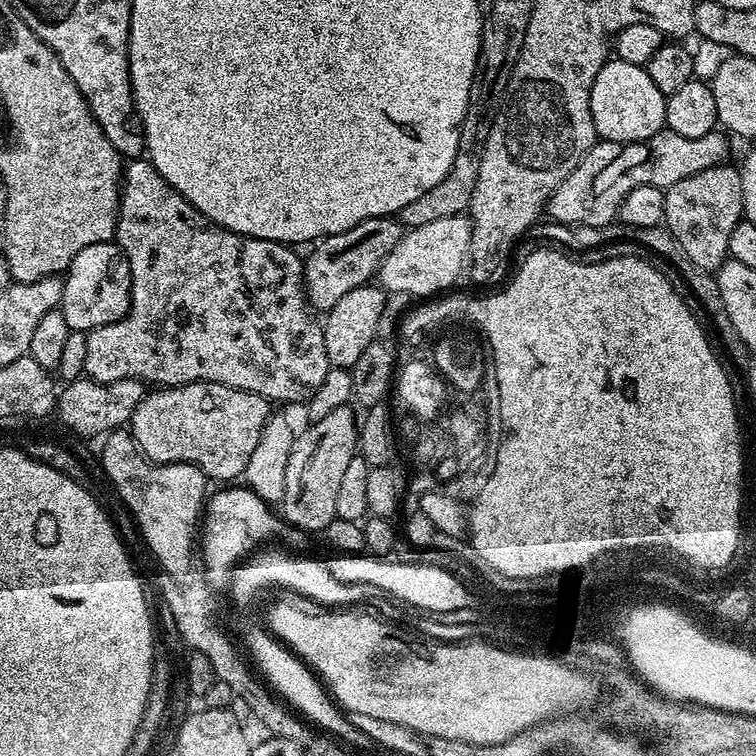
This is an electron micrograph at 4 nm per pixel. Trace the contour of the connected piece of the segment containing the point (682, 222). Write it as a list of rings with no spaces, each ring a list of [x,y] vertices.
[[[731,163],[716,164],[702,174],[690,174],[682,182],[674,182],[664,193],[664,224],[694,266],[715,273],[729,259],[730,233],[744,214],[742,178],[739,167]]]

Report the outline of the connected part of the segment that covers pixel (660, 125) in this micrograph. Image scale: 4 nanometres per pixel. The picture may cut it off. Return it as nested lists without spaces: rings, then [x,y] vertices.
[[[619,58],[602,66],[590,94],[590,110],[600,140],[612,140],[621,146],[635,146],[654,134],[665,131],[666,97],[650,79],[647,67]]]

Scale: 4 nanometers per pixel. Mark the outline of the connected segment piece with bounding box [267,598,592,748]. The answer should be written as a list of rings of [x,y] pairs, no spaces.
[[[288,599],[292,600],[273,602],[267,627],[316,673],[345,713],[370,714],[386,722],[398,722],[398,726],[406,726],[424,738],[461,740],[488,748],[491,744],[504,744],[544,720],[579,713],[592,700],[589,673],[579,667],[571,668],[571,663],[549,654],[527,656],[530,654],[524,650],[475,642],[411,640],[376,616],[359,616],[356,610],[333,610],[314,600]]]

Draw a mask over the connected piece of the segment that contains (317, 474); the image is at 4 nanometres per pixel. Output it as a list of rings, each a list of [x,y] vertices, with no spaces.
[[[345,406],[334,410],[326,418],[311,421],[304,433],[300,432],[295,437],[293,449],[290,450],[289,462],[286,465],[286,488],[282,501],[282,516],[289,525],[301,528],[309,534],[323,533],[330,522],[337,519],[336,507],[338,506],[338,485],[342,482],[342,474],[350,462],[358,454],[358,416],[351,412],[351,407]]]

